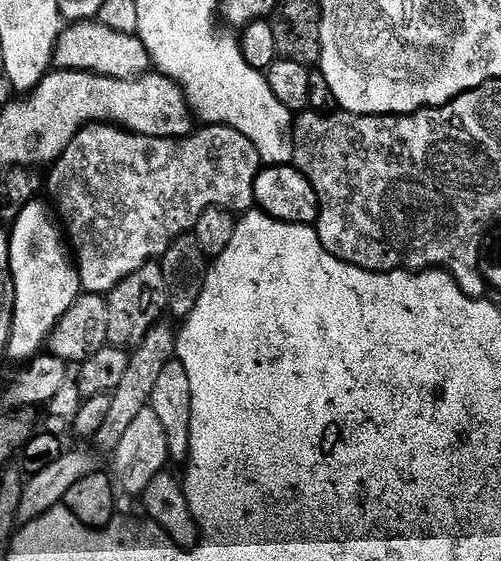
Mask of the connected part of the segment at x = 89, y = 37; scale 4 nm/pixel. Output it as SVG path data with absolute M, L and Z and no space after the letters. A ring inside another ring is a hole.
M99 21L71 23L58 38L53 66L59 71L93 71L113 79L141 79L151 70L150 54L144 41L108 28Z

